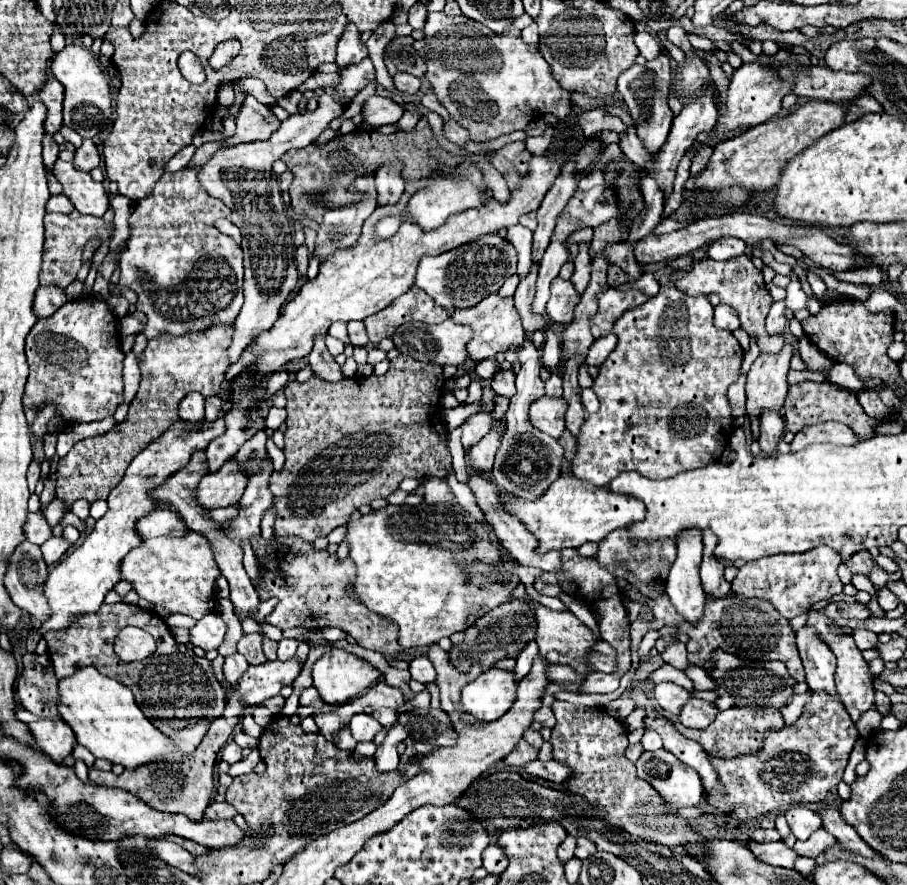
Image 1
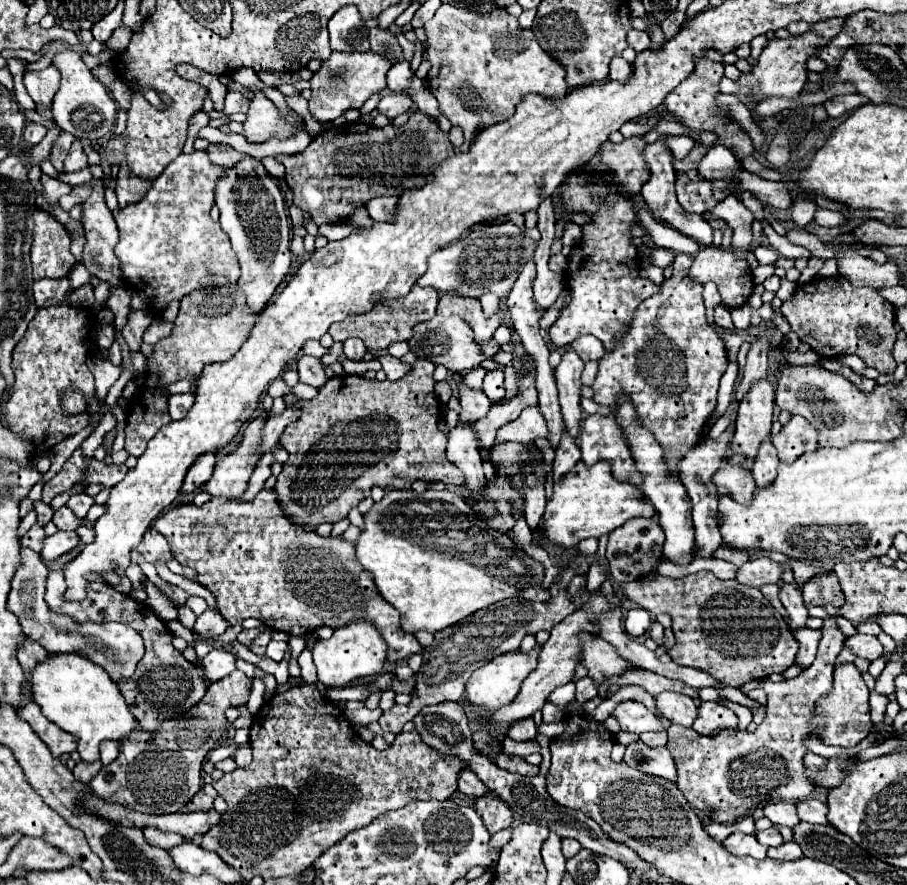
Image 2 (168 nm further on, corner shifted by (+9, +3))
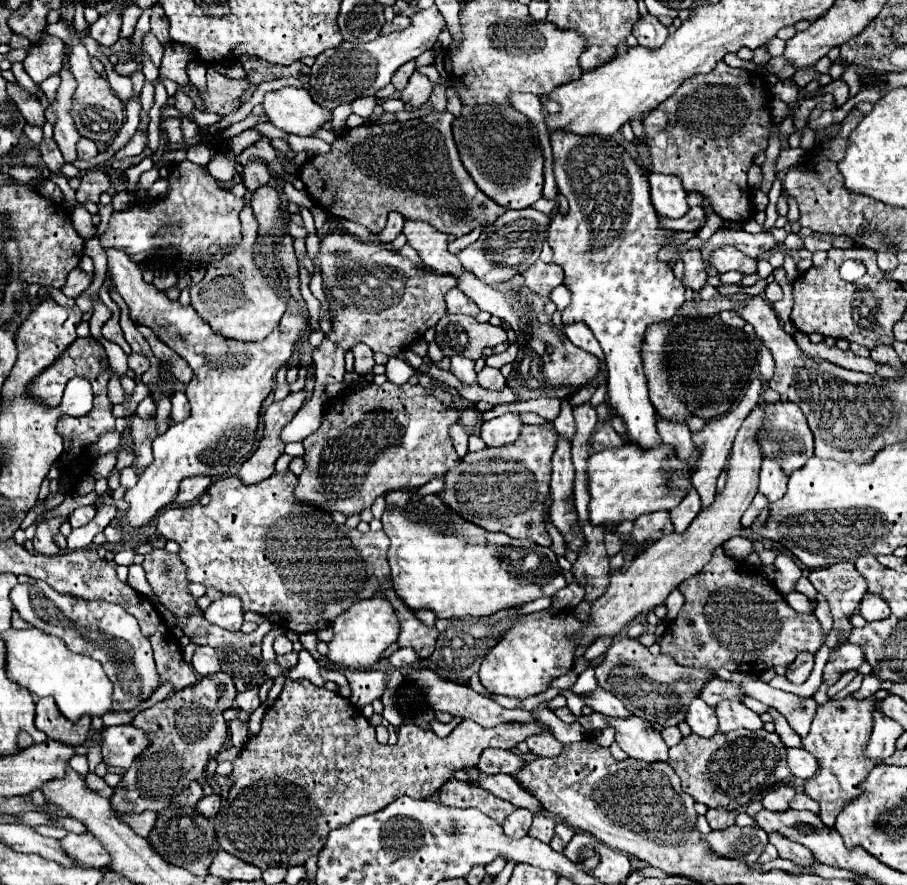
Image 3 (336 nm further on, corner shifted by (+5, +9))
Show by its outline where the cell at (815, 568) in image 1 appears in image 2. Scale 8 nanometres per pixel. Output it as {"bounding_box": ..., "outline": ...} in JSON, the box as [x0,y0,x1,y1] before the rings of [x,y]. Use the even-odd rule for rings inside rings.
{"bounding_box":[736,557,780,587],"outline":[[[758,557],[752,561],[746,561],[736,575],[736,581],[748,587],[762,587],[766,583],[778,583],[780,581],[780,563],[772,561],[770,557]]]}

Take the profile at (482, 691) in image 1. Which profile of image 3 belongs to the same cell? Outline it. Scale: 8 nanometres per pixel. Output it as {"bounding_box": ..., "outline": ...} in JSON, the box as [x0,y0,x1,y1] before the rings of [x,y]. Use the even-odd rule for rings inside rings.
{"bounding_box":[480,609,582,699],"outline":[[[548,609],[524,615],[498,645],[484,657],[480,667],[480,681],[492,695],[506,695],[526,699],[530,695],[538,695],[546,691],[548,683],[554,677],[564,675],[572,669],[574,663],[574,645],[568,643],[568,637],[574,635],[582,623],[572,615],[572,611],[564,611],[560,615],[552,615]]]}

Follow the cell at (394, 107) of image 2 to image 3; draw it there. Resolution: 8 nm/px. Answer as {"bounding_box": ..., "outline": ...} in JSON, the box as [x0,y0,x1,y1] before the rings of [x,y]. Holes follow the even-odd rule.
{"bounding_box":[400,73,432,109],"outline":[[[414,73],[408,81],[408,87],[400,93],[400,99],[406,105],[416,109],[416,107],[422,107],[428,101],[430,93],[432,93],[432,83],[428,81],[428,77],[424,77],[420,73]]]}

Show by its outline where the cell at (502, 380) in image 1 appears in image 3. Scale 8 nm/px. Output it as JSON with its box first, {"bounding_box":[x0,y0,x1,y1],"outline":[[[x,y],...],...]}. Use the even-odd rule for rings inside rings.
{"bounding_box":[478,367,506,391],"outline":[[[484,367],[478,373],[478,385],[484,389],[492,389],[492,391],[500,391],[506,387],[506,379],[500,373],[500,369],[492,369],[492,367]]]}

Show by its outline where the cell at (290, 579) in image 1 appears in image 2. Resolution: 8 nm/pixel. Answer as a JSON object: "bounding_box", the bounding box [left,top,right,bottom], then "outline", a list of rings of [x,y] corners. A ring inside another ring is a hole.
{"bounding_box":[152,489,422,663],"outline":[[[262,489],[252,501],[244,501],[242,497],[212,497],[202,507],[192,503],[178,505],[164,511],[152,523],[152,529],[166,537],[172,557],[180,565],[198,573],[196,581],[216,597],[216,607],[230,625],[254,617],[274,631],[304,637],[322,625],[338,629],[354,619],[370,619],[388,643],[388,663],[422,653],[418,639],[400,629],[400,613],[380,597],[372,575],[356,561],[356,545],[340,537],[320,537],[316,529],[292,523],[284,515],[274,489]]]}

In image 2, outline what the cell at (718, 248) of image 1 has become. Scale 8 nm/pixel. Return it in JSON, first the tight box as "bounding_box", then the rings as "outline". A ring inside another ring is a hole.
{"bounding_box":[642,141,712,245],"outline":[[[656,141],[656,143],[650,143],[646,145],[644,149],[644,160],[652,175],[650,175],[650,181],[644,183],[642,187],[642,197],[650,209],[650,213],[660,221],[660,223],[666,223],[670,227],[674,227],[676,231],[696,239],[700,245],[712,245],[712,227],[702,221],[700,215],[694,215],[694,213],[686,213],[680,203],[676,201],[676,191],[674,191],[674,181],[676,181],[676,173],[674,173],[674,167],[672,167],[672,152],[664,141]]]}

